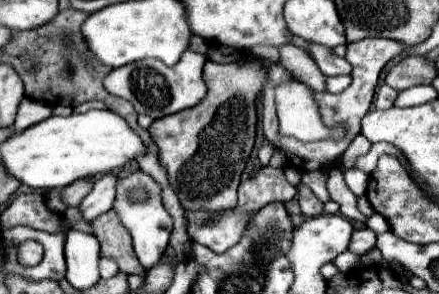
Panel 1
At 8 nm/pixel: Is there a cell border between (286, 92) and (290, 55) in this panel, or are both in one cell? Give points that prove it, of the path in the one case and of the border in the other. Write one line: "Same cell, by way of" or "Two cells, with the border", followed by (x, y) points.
Two cells, with the border (294, 78), (301, 81), (301, 83), (305, 83), (305, 85), (309, 85), (309, 87), (313, 90)

